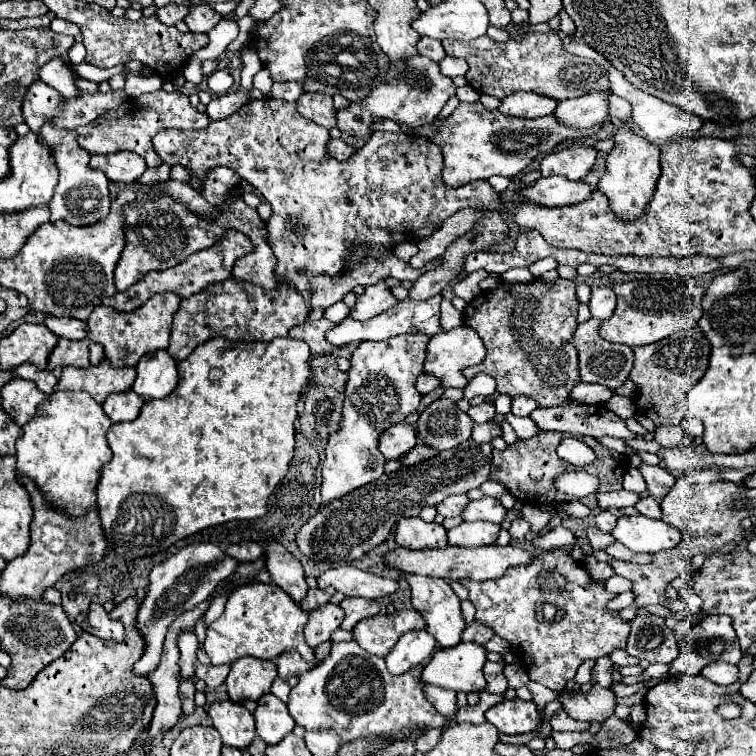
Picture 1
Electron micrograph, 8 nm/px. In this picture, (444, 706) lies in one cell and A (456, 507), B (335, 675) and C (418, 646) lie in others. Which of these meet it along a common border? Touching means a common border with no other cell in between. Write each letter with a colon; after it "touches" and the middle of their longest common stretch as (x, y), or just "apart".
A: apart
B: touches (433, 705)
C: apart

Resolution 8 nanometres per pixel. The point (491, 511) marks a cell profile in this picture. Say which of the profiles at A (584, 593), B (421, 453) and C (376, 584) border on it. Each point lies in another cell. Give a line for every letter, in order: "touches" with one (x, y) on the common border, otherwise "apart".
A: apart
B: apart
C: apart

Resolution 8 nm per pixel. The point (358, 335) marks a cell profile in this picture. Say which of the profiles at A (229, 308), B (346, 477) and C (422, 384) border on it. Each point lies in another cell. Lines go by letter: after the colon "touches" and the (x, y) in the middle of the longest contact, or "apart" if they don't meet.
A: apart
B: touches (394, 336)
C: apart

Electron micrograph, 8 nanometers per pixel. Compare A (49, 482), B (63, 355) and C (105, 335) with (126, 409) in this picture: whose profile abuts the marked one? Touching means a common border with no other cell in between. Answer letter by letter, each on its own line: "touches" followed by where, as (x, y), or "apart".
A: touches (106, 415)
B: apart
C: apart

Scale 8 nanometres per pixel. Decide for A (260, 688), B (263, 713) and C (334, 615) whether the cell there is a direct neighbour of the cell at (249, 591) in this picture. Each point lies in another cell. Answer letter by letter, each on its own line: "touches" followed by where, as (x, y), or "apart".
A: touches (253, 656)
B: apart
C: touches (303, 633)

